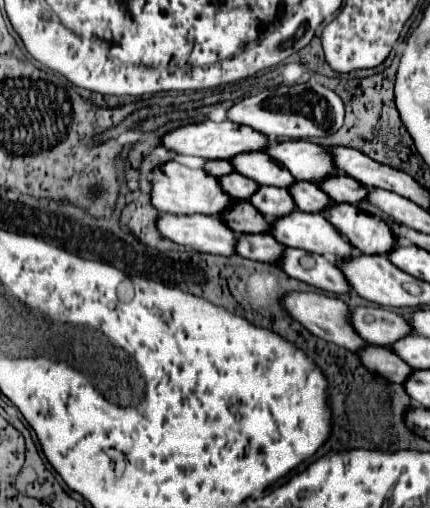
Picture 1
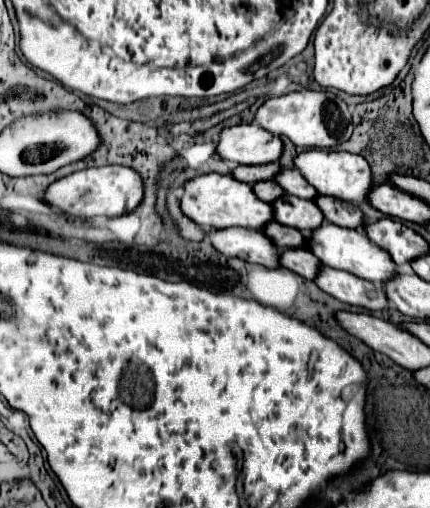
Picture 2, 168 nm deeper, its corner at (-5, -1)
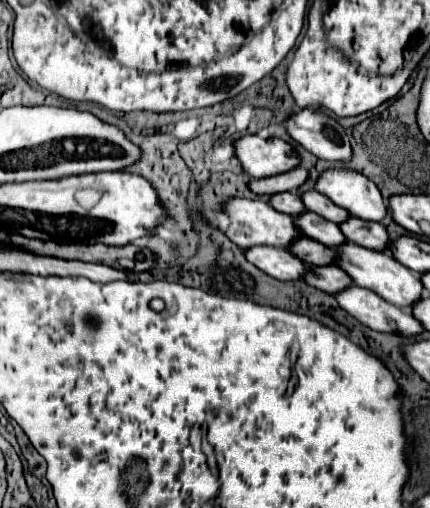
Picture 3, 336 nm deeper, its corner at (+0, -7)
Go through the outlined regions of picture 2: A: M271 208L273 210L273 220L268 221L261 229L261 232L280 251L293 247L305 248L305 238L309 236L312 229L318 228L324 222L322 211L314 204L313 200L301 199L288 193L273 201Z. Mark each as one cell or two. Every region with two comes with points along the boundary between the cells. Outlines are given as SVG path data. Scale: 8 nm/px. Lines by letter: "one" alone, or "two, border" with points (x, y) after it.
A: two, border (273, 220), (275, 219), (282, 224), (296, 228), (305, 237)

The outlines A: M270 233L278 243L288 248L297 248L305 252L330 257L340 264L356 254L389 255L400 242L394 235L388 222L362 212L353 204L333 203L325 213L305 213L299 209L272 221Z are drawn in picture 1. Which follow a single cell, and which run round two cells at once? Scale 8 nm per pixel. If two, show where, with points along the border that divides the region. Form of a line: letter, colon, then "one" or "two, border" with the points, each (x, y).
A: two, border (326, 213), (327, 218), (345, 236), (357, 253)

